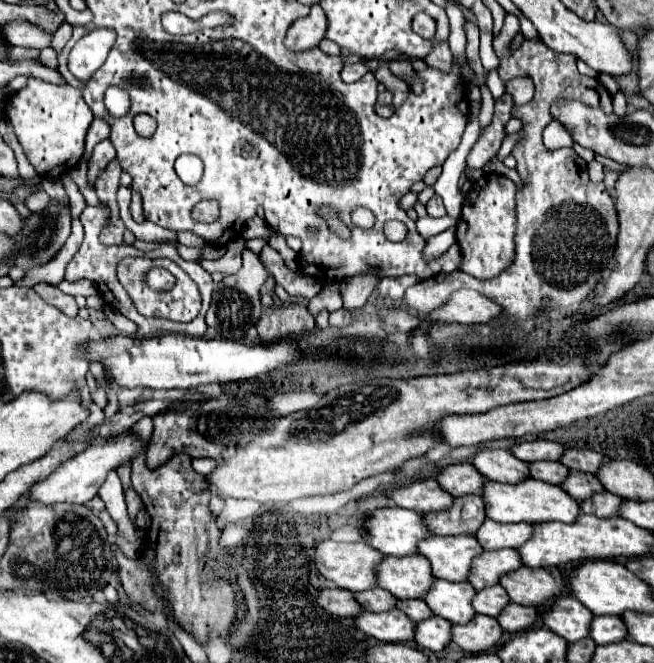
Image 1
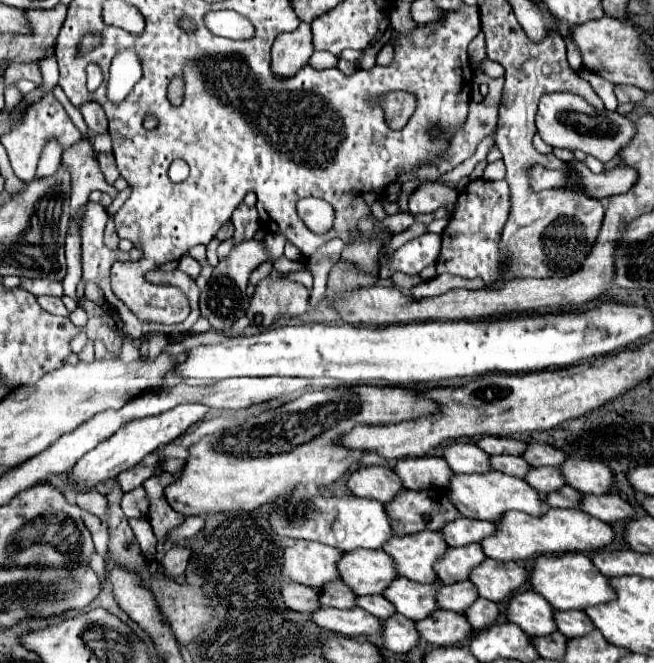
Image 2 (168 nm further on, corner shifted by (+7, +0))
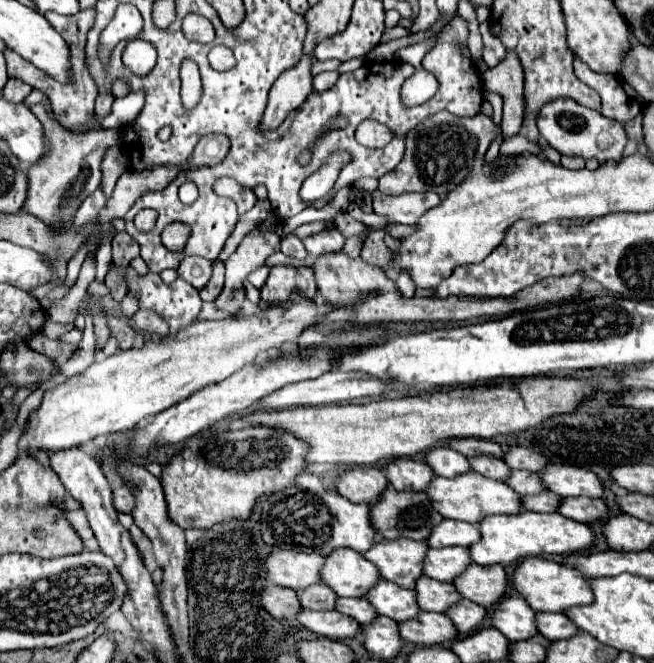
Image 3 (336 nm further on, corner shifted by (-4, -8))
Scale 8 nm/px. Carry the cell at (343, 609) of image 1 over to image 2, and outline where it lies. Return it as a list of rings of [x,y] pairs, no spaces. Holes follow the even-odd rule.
[[[288,583],[282,587],[282,597],[288,609],[294,611],[306,611],[306,613],[314,613],[316,609],[320,609],[320,591],[308,587],[308,585],[300,585],[300,583]]]

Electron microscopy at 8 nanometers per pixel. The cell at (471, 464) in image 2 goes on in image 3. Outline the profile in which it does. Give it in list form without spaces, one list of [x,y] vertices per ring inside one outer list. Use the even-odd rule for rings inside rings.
[[[449,447],[429,449],[425,453],[425,463],[439,477],[457,477],[471,471],[471,465],[467,465],[467,457],[463,457],[461,453],[455,453]]]

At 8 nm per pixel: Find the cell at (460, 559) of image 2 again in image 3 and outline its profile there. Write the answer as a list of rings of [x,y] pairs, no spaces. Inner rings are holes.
[[[443,547],[443,549],[427,549],[423,559],[423,575],[451,583],[451,577],[457,577],[463,567],[471,565],[467,547]]]

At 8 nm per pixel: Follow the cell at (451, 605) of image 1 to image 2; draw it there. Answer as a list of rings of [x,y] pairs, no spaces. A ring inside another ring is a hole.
[[[398,577],[398,581],[392,581],[392,585],[386,589],[384,597],[396,605],[398,613],[406,615],[408,619],[422,621],[440,609],[436,599],[440,587],[442,581],[424,585],[424,583],[408,581],[406,577]]]

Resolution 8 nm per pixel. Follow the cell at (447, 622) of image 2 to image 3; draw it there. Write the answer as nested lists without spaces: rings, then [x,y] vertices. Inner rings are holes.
[[[419,611],[417,617],[399,621],[399,635],[415,645],[441,645],[457,637],[455,625],[443,613]]]

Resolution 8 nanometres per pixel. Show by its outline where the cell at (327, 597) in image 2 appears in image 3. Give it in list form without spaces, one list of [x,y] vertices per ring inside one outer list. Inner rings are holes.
[[[321,583],[297,591],[297,599],[303,609],[335,609],[335,597],[337,595]]]

